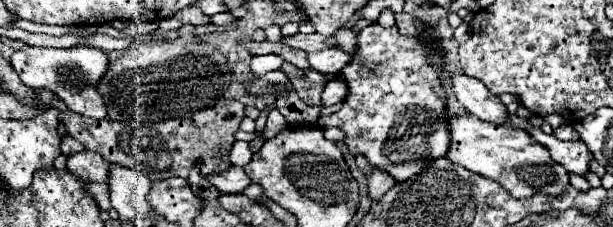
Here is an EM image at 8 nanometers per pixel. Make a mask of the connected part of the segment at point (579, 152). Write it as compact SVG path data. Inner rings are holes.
M516 114L508 116L508 124L514 126L514 128L530 132L530 136L534 136L538 144L544 144L544 148L548 148L552 160L562 164L568 172L576 172L580 176L584 176L588 172L588 164L592 160L592 154L590 154L590 150L586 148L586 144L582 140L562 142L562 140L554 138L552 134L544 134L540 128L532 126L528 120L524 120Z

